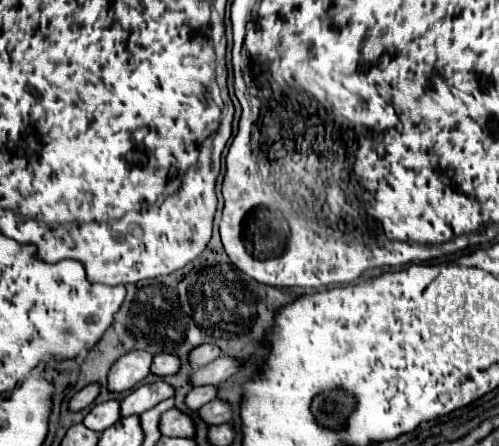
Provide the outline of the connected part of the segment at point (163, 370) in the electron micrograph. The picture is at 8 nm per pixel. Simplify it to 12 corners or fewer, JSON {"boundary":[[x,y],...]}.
{"boundary":[[158,354],[150,366],[156,376],[176,374],[178,356]]}

